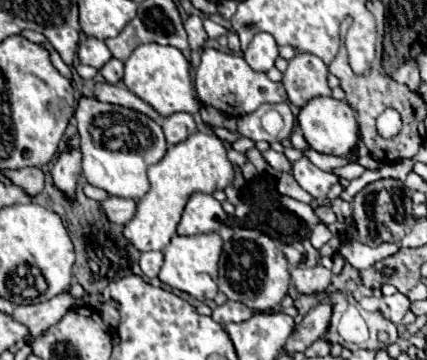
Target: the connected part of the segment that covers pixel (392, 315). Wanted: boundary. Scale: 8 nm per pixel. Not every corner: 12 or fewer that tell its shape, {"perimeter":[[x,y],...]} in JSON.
{"perimeter":[[404,294],[384,296],[380,304],[386,320],[400,324],[410,308]]}

